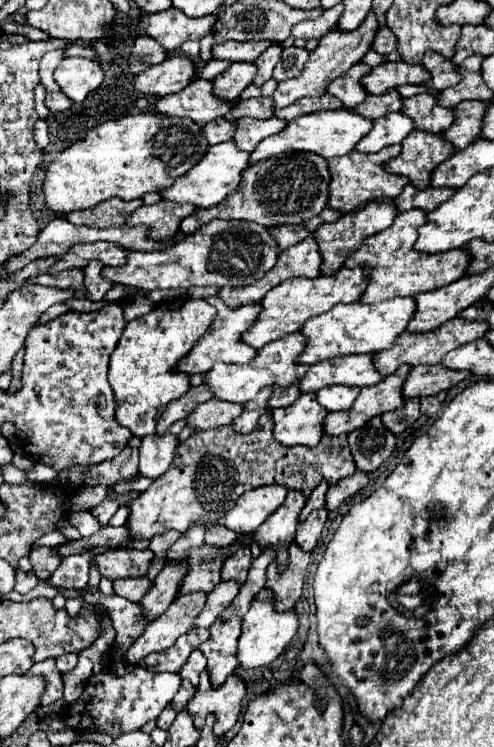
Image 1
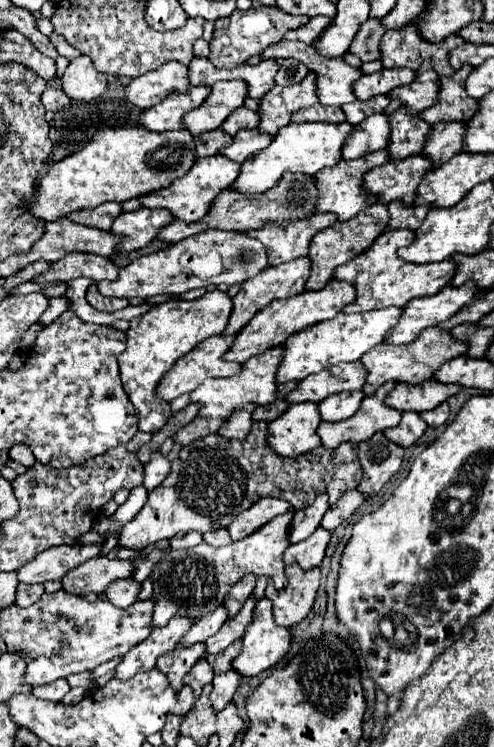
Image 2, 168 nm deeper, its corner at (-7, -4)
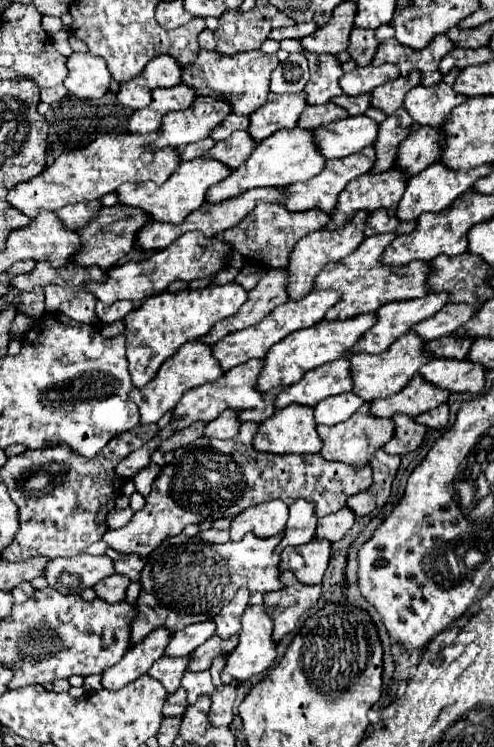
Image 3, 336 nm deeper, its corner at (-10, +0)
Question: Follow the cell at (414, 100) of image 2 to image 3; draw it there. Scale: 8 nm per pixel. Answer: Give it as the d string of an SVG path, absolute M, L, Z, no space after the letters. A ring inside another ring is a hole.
M412 71L406 77L398 77L394 81L388 81L386 85L380 85L378 89L374 89L372 105L382 109L386 115L398 115L400 117L400 125L402 127L410 127L412 125L412 117L406 113L404 97L412 87L420 85L420 81L422 81L422 73L420 71Z

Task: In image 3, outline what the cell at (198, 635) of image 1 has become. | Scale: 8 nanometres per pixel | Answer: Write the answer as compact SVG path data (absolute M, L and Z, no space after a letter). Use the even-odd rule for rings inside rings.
M164 655L148 669L148 675L158 679L166 687L168 693L174 693L180 687L188 661L190 661L190 657L166 657Z

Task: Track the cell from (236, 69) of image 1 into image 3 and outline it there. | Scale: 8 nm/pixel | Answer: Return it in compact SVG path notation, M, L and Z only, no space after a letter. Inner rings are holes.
M196 97L188 109L166 113L158 145L180 147L200 141L208 137L210 131L228 117L228 113L232 113L232 107L224 97Z

